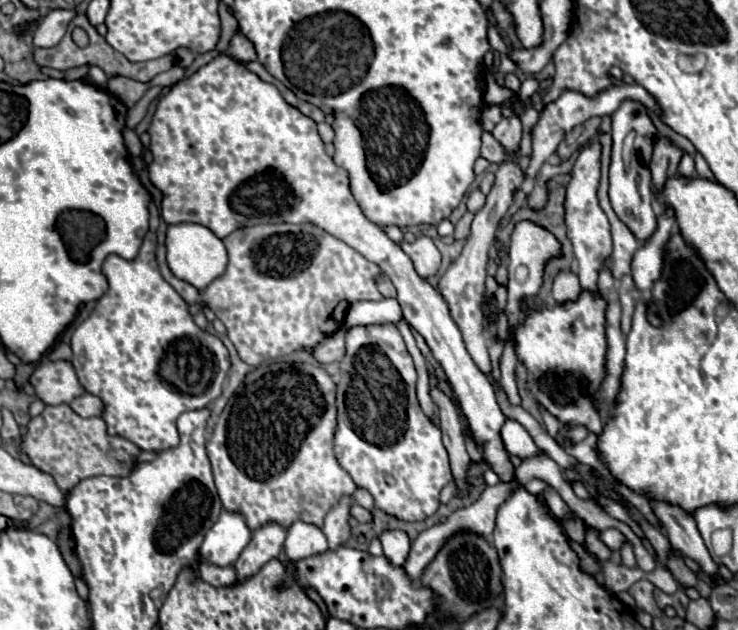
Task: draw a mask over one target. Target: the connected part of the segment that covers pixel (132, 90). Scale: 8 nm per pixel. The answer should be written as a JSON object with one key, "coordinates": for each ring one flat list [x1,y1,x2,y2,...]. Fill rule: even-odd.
{"coordinates":[[124,75,108,77,108,91,114,93,118,99,122,99,126,103,126,107,132,107,148,89,150,89,150,83,134,81]]}

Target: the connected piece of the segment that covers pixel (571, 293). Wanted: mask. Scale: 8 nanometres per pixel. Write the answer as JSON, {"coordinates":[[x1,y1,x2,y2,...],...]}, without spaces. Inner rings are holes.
{"coordinates":[[560,271,554,279,552,285,552,295,556,299,556,303,568,303,568,301,576,301,580,295,582,287,578,281,578,275,574,271]]}

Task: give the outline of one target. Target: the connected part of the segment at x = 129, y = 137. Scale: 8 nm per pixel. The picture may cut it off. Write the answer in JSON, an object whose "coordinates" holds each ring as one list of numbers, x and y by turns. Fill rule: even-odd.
{"coordinates":[[124,129,124,141,126,141,126,147,128,147,128,151,130,151,132,157,138,157,142,153,140,137,132,129]]}

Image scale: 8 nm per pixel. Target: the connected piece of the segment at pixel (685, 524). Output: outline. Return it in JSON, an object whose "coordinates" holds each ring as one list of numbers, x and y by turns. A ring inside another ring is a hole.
{"coordinates":[[650,499,650,505,652,505,654,515,662,521,662,525,666,529,666,537,672,543,672,547,676,547,682,555,698,561,706,575,716,575,718,573,716,563,708,555,704,541,698,535,694,517,688,511,684,511,682,507,670,505,664,501]]}

